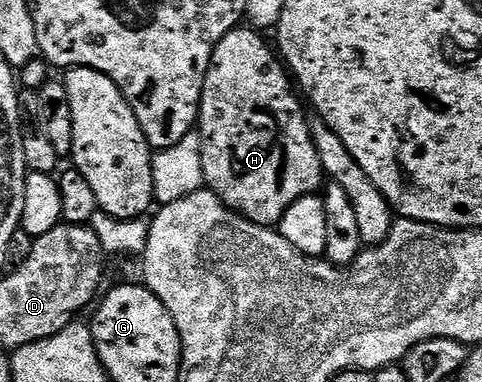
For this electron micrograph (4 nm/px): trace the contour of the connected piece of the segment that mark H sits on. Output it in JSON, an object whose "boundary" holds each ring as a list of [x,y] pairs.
{"boundary":[[[239,26],[220,38],[204,82],[197,127],[202,138],[205,187],[245,220],[277,226],[292,202],[315,195],[323,187],[324,173],[320,154],[316,154],[312,142],[307,109],[275,49],[271,45],[270,49],[257,35],[261,36],[253,27]]]}

